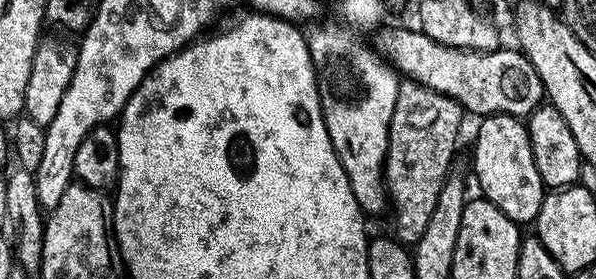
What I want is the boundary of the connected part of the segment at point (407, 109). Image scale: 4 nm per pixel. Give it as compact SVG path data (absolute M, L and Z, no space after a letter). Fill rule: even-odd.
M411 79L400 83L393 118L389 122L383 178L393 212L395 208L394 235L408 246L417 244L436 209L438 195L453 168L451 159L455 156L463 118L464 108L453 98L435 93Z

